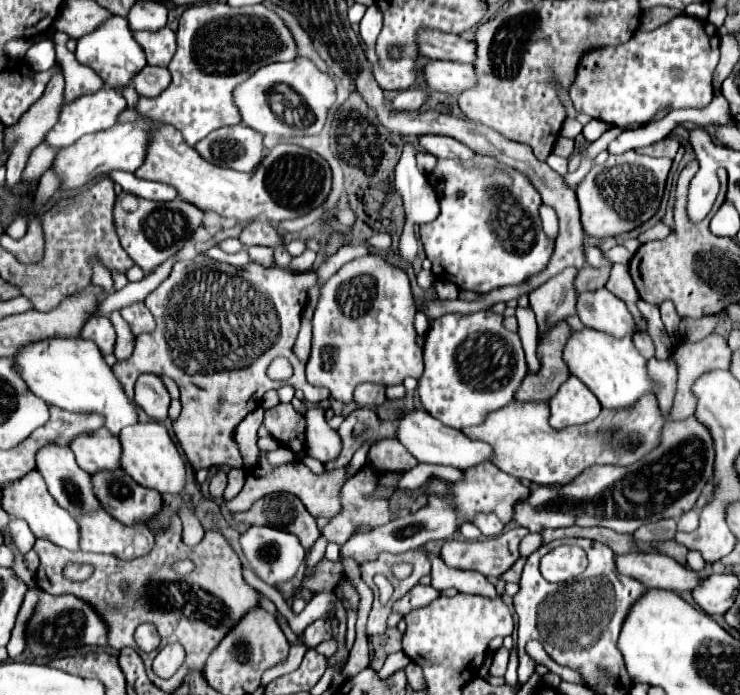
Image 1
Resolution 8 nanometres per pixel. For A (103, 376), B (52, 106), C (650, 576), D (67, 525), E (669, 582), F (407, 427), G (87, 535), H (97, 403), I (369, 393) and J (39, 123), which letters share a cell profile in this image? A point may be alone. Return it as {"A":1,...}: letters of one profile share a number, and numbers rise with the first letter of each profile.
{"A":1,"B":2,"C":3,"D":4,"E":3,"F":5,"G":6,"H":1,"I":7,"J":2}

